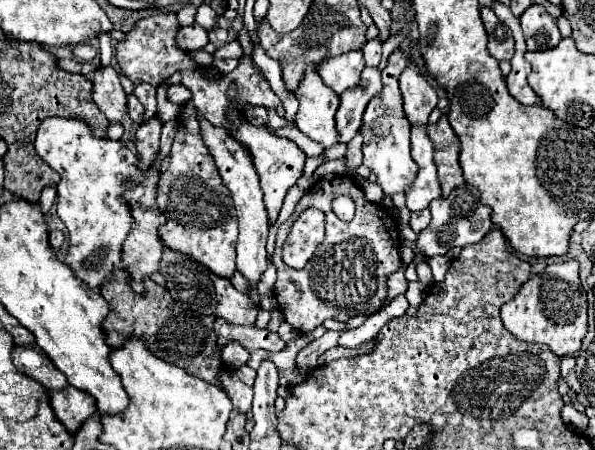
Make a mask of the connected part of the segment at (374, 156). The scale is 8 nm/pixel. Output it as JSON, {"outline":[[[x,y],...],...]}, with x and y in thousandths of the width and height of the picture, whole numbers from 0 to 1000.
{"outline":[[[664,109],[654,122],[650,149],[640,158],[640,184],[644,198],[637,211],[630,211],[613,251],[610,251],[610,278],[607,296],[613,304],[610,318],[610,367],[617,367],[630,389],[634,407],[644,416],[644,429],[650,438],[661,438],[664,429],[677,429],[687,407],[694,407],[694,389],[701,384],[701,367],[694,367],[691,353],[691,282],[681,273],[681,256],[674,256],[674,207],[671,207],[671,167],[684,149],[684,127],[674,109]]]}

